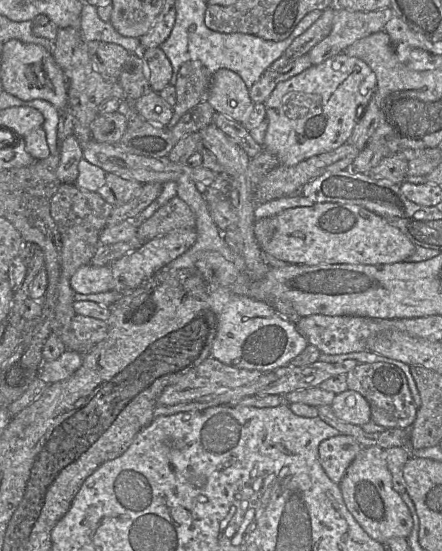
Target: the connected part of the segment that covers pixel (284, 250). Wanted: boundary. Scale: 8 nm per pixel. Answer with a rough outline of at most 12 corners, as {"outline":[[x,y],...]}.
{"outline":[[333,202],[276,216],[266,257],[392,264],[414,245],[381,216]]}

